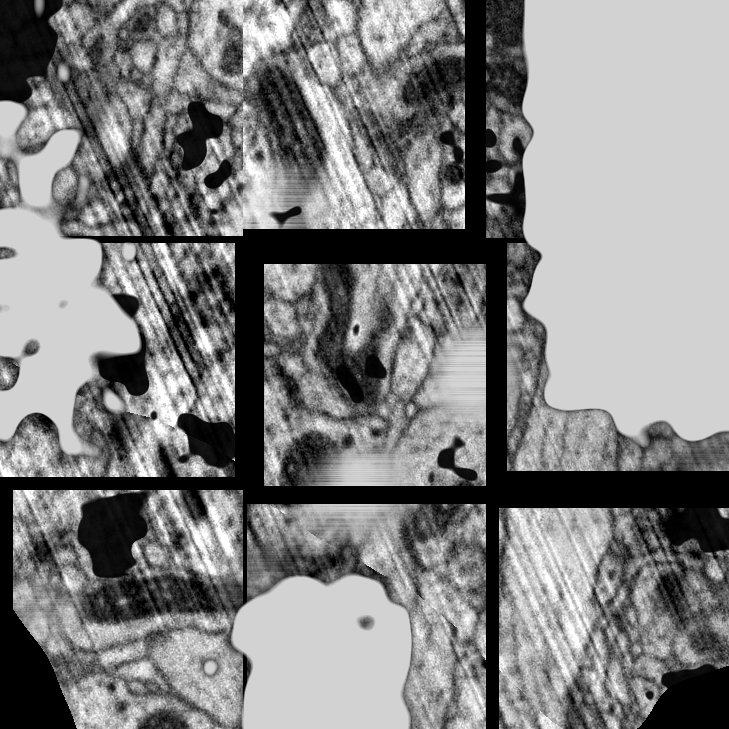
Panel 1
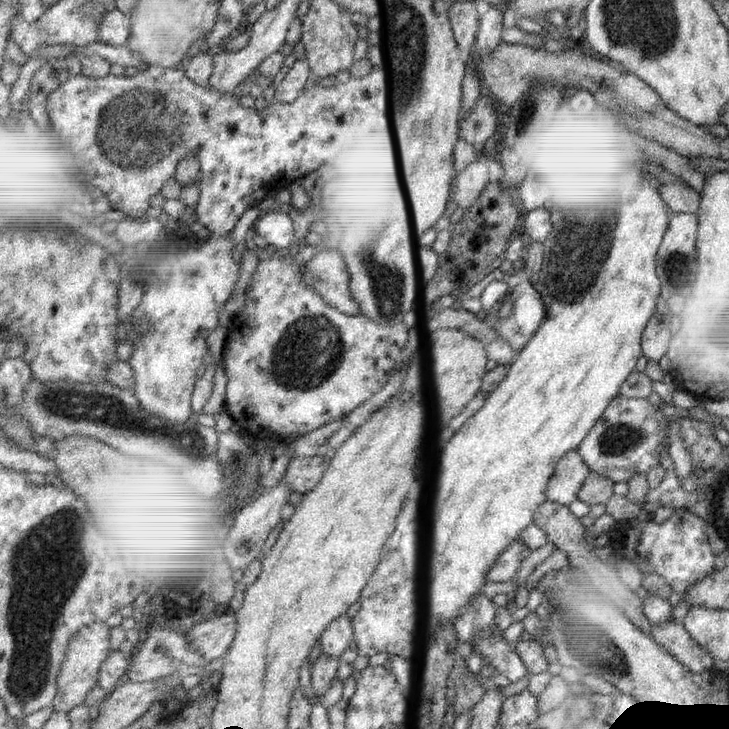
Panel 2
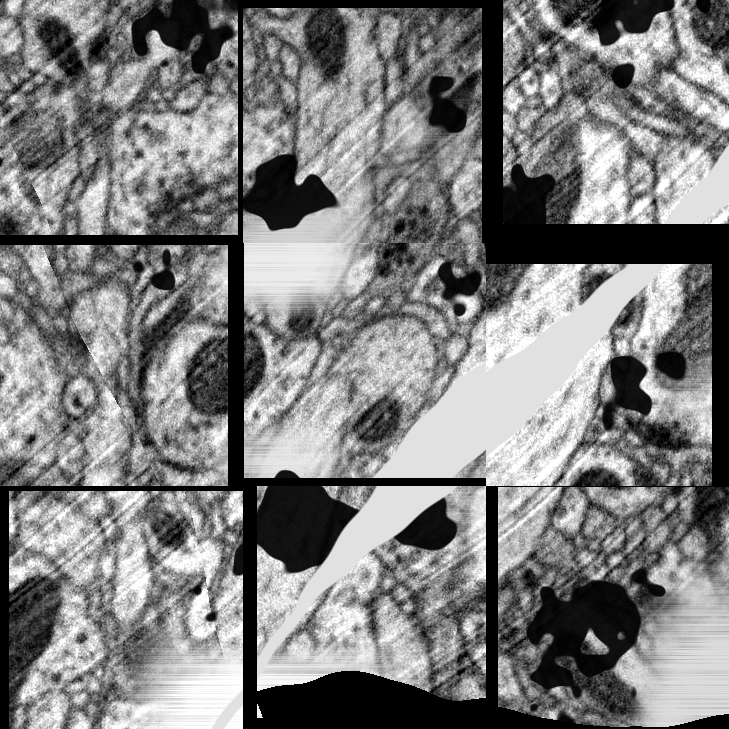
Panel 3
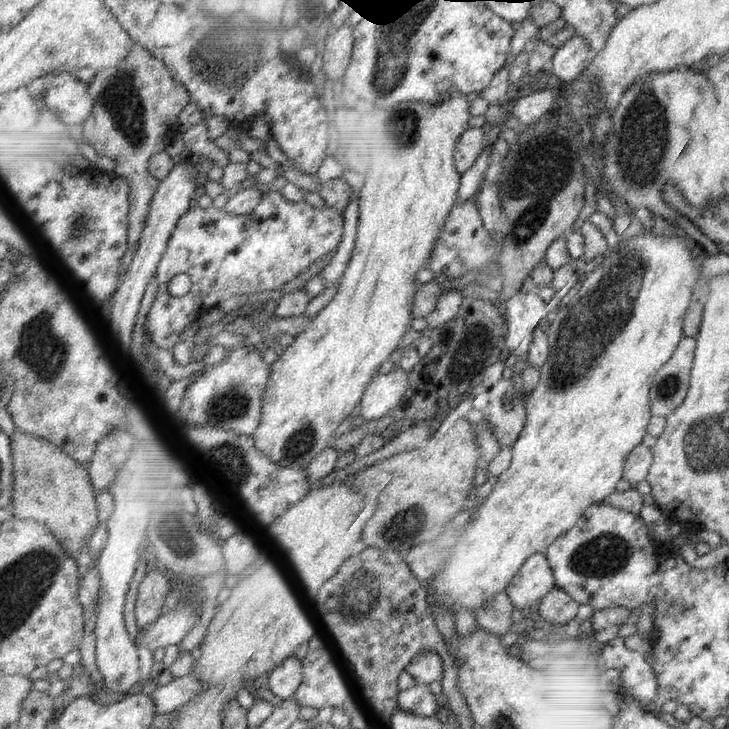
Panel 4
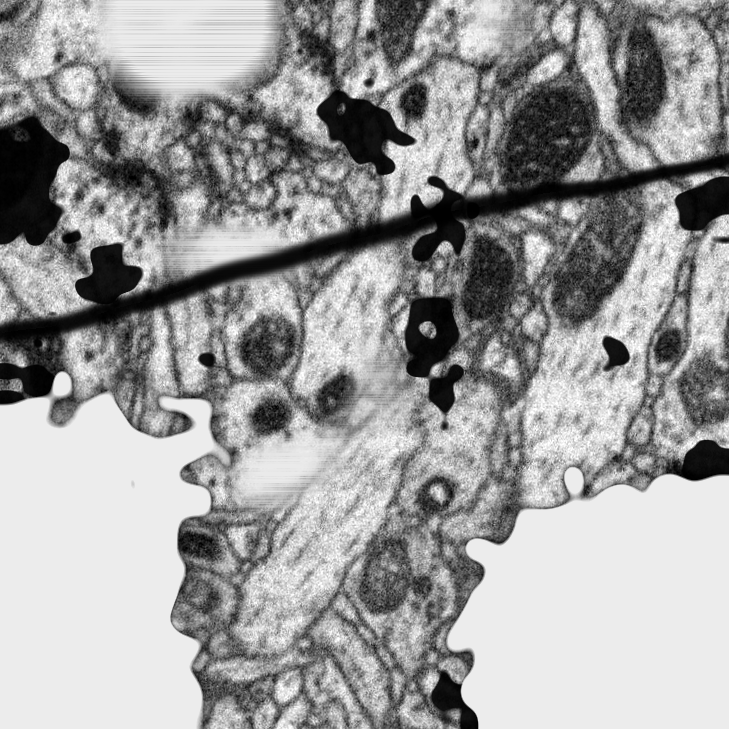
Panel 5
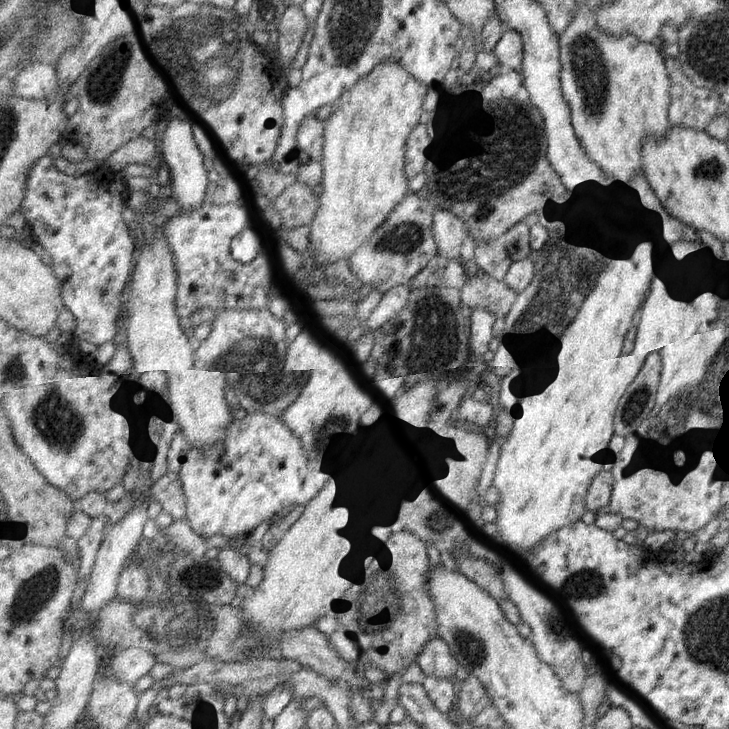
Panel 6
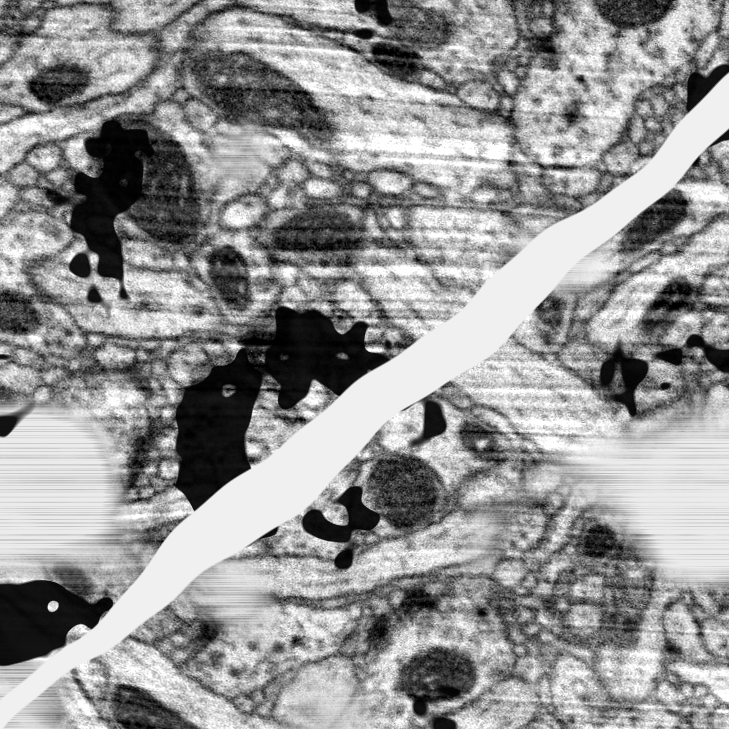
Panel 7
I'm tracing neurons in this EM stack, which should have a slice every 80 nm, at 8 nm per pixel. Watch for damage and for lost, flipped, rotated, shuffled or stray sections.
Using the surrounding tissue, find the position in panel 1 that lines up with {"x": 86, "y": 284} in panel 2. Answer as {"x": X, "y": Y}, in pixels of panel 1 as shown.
{"x": 86, "y": 468}

